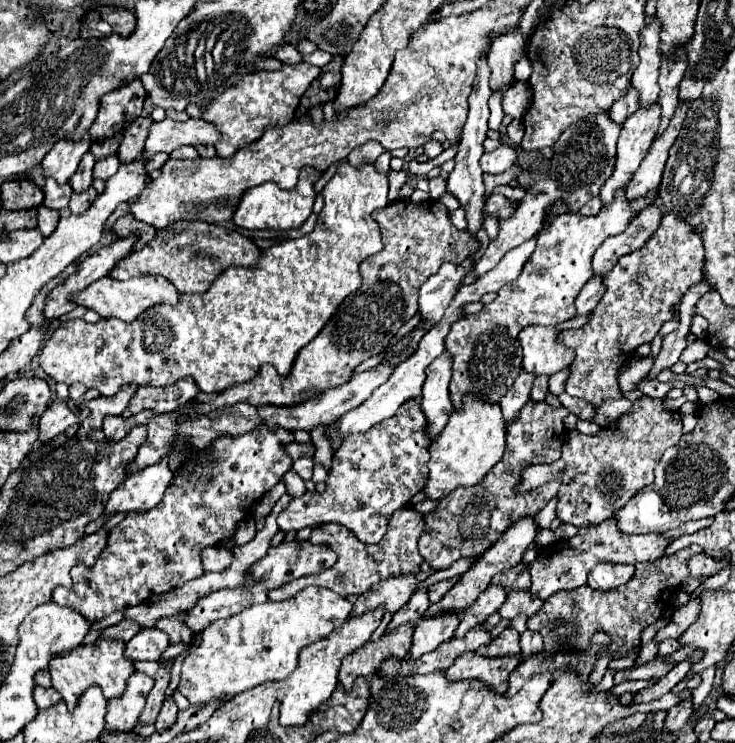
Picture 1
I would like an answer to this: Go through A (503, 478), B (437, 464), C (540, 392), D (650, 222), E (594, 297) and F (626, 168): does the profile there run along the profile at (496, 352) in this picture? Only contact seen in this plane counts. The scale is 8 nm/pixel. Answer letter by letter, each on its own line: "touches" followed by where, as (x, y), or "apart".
A: apart
B: touches (474, 398)
C: apart
D: touches (615, 234)
E: touches (579, 293)
F: touches (613, 198)

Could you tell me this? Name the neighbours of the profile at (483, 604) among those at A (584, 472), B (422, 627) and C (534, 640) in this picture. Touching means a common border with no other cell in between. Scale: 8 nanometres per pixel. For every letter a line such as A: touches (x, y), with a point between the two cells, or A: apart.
A: apart
B: touches (456, 625)
C: apart

